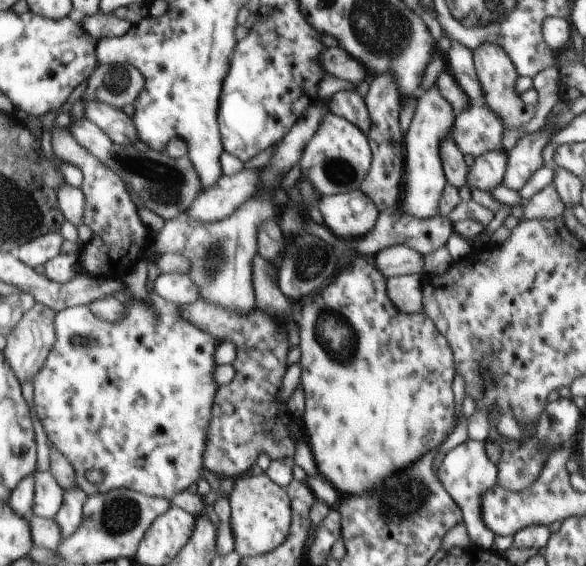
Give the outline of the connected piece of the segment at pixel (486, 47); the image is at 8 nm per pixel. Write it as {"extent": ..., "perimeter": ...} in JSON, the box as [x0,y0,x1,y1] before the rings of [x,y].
{"extent":[472,42,538,128],"perimeter":[[[483,42],[478,48],[472,50],[472,56],[484,93],[485,104],[500,117],[505,127],[520,128],[527,125],[536,115],[538,104],[525,105],[520,99],[520,94],[515,93],[515,84],[519,76],[504,49],[492,42]]]}

